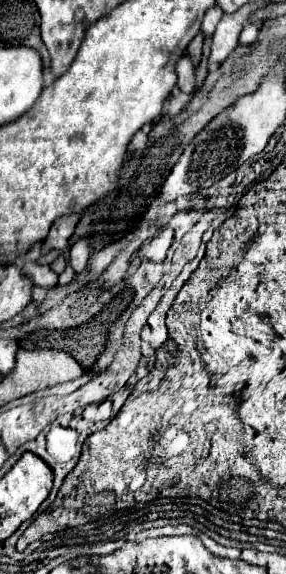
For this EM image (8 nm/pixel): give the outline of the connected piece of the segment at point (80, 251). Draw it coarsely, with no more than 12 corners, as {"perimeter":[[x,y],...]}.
{"perimeter":[[86,240],[72,246],[72,268],[82,272],[90,256]]}

